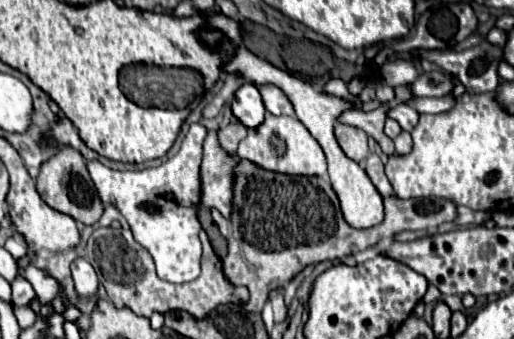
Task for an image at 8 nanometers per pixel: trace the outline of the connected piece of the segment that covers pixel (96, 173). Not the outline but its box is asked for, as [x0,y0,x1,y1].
[88,123,206,283]

